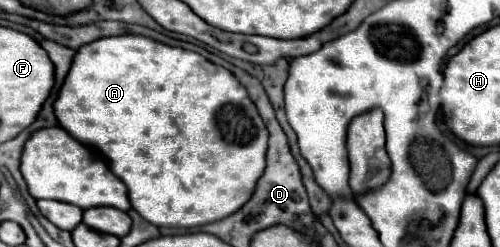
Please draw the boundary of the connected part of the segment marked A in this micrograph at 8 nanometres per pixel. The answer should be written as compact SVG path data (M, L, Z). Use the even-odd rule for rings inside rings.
M137 34L109 36L109 38L101 38L97 42L89 42L89 44L81 46L81 50L77 50L77 54L73 58L71 70L65 76L65 82L59 90L59 96L57 96L55 104L53 104L53 110L55 110L55 116L61 124L61 128L65 128L69 134L73 134L73 138L77 142L83 142L85 146L99 150L107 158L107 164L109 164L111 172L127 186L131 206L139 212L141 218L145 218L147 222L151 222L155 226L193 228L193 226L203 226L203 224L227 218L229 214L235 214L251 198L251 194L255 190L255 184L257 184L257 180L261 178L261 174L265 170L267 128L265 128L265 122L261 120L261 116L257 114L257 108L251 102L243 84L229 70L205 60L197 52L189 52L189 50L183 50L183 48L173 48L173 46L155 42L147 36L137 36ZM227 104L229 104L229 130L225 126L225 116L221 114Z

